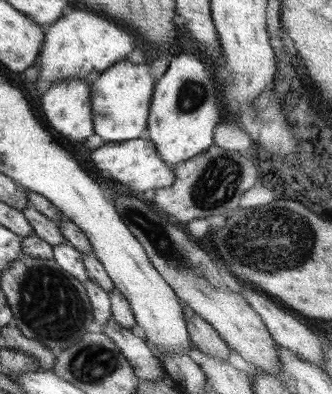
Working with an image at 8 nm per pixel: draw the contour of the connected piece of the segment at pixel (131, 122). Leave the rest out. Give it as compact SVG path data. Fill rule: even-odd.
M126 59L112 64L106 71L91 78L90 102L94 133L100 135L104 141L125 142L147 138L150 101L157 80L150 71L148 63L135 65Z

